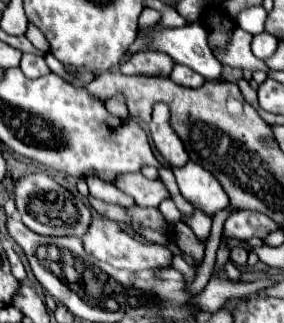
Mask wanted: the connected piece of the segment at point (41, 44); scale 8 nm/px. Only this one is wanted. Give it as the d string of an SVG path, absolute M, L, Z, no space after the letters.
M32 23L28 25L26 37L30 39L30 43L32 43L36 49L40 49L40 51L44 51L44 53L48 51L48 41L46 41L46 37L44 37L44 35L42 35L42 33L32 25Z

